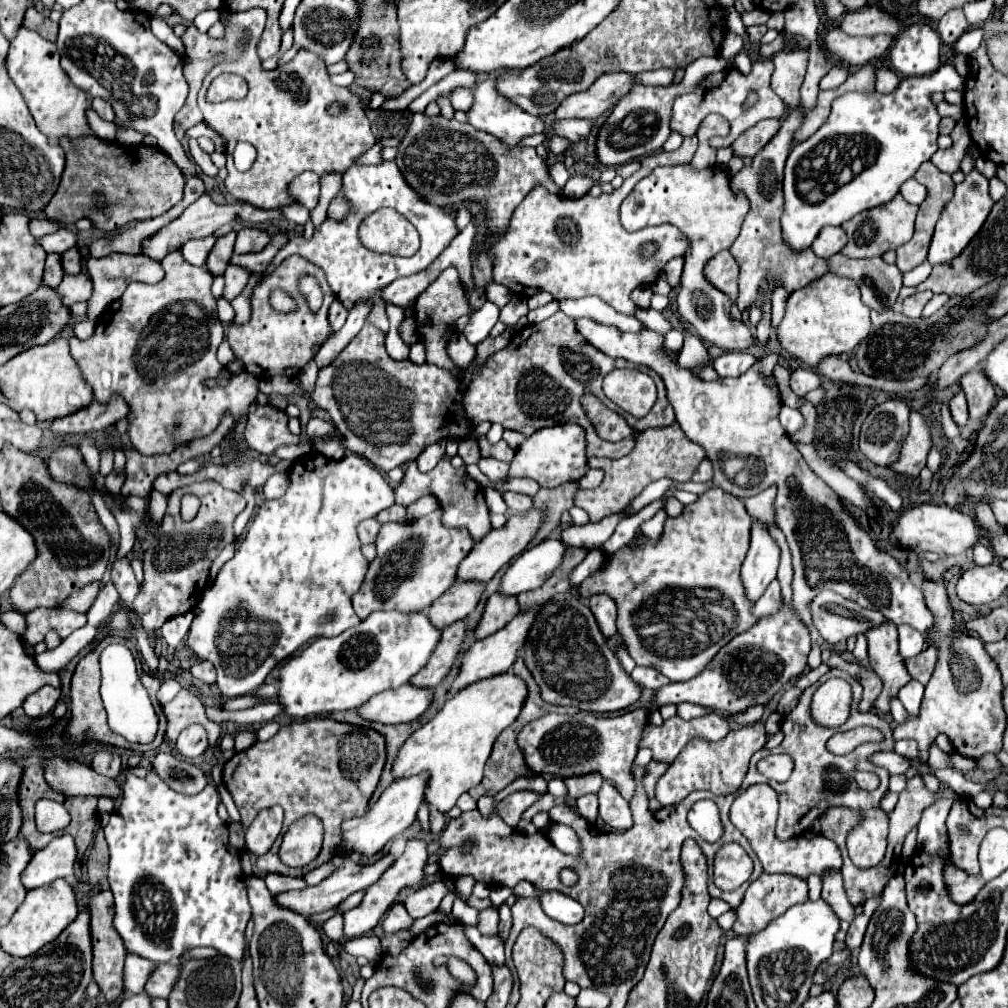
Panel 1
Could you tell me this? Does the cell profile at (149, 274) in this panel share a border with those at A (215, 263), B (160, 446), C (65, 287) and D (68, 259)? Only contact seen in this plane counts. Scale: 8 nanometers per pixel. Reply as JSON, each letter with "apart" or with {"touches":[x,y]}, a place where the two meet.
{"A":"apart","B":{"touches":[130,284]},"C":{"touches":[92,285]},"D":{"touches":[84,263]}}

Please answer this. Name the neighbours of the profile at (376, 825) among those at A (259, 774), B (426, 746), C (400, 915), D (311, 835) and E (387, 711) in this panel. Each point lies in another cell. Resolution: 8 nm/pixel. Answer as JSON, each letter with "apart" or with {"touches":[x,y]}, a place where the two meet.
{"A":{"touches":[346,820]},"B":{"touches":[416,774]},"C":"apart","D":"apart","E":"apart"}

